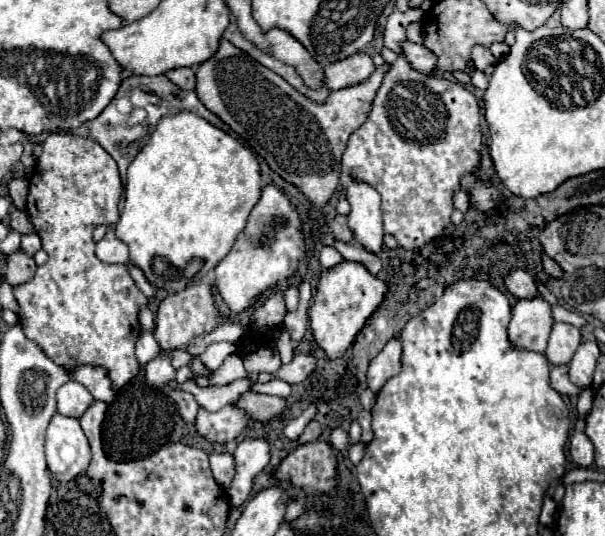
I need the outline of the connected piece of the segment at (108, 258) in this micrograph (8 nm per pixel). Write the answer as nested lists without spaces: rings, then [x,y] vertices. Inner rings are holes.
[[[109,228],[103,240],[97,242],[95,254],[105,264],[129,264],[129,250],[121,240],[117,240],[113,228]]]

